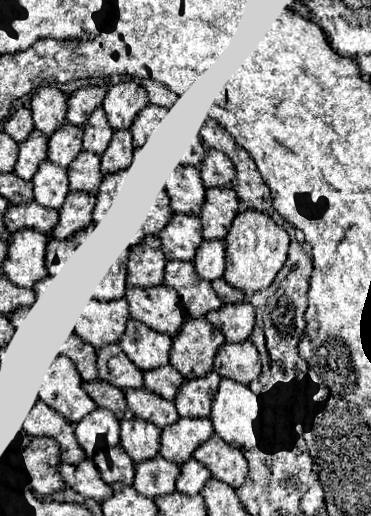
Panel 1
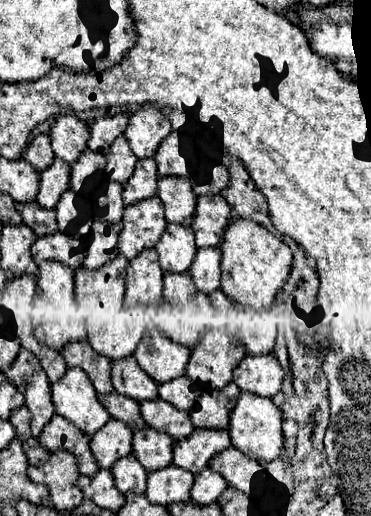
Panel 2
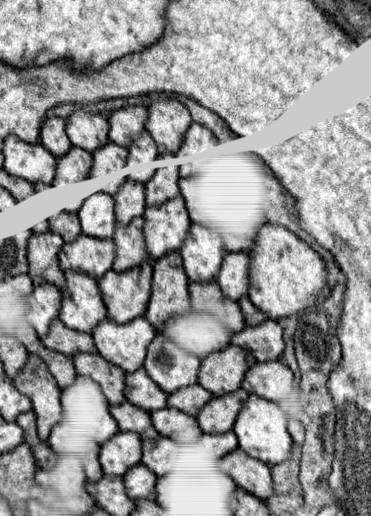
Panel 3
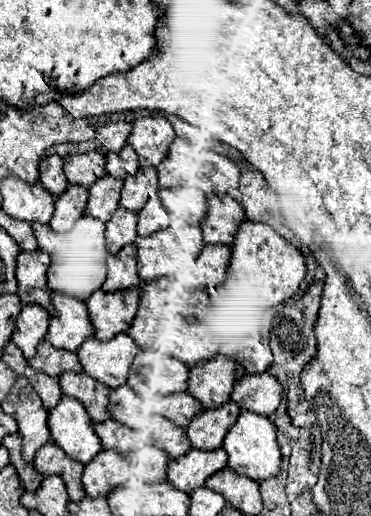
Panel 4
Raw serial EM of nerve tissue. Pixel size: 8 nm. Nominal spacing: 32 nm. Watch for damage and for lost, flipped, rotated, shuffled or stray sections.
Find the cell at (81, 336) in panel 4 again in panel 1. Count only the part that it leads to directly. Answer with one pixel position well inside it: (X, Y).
(25, 266)

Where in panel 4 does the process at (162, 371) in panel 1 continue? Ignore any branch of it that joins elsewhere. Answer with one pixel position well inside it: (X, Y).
(180, 409)

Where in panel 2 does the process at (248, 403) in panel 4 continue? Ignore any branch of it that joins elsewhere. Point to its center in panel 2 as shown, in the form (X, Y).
(259, 375)

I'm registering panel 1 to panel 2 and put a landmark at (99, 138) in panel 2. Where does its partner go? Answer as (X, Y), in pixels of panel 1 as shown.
(79, 111)

